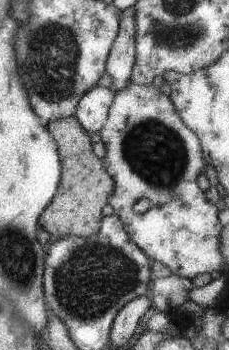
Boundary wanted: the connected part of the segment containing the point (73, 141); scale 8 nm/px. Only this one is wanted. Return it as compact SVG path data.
M74 115L45 122L46 130L54 139L61 160L61 176L53 198L44 208L38 226L50 235L65 237L87 237L99 228L103 217L100 209L113 189L112 177L104 170L101 159L92 153L90 134L87 133Z

